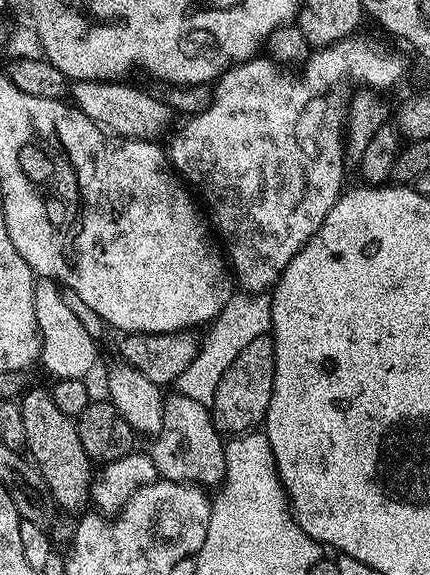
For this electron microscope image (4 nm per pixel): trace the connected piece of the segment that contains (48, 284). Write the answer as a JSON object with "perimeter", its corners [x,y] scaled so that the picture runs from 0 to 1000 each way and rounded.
{"perimeter":[[[86,483],[79,503],[79,544],[93,574],[93,621],[107,643],[130,659],[195,659],[223,631],[223,597],[195,570],[177,541],[147,520],[142,501],[126,485]]]}

